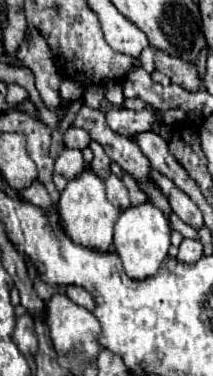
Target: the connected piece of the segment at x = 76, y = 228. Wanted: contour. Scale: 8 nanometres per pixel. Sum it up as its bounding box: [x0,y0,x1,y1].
[58,168,120,254]

